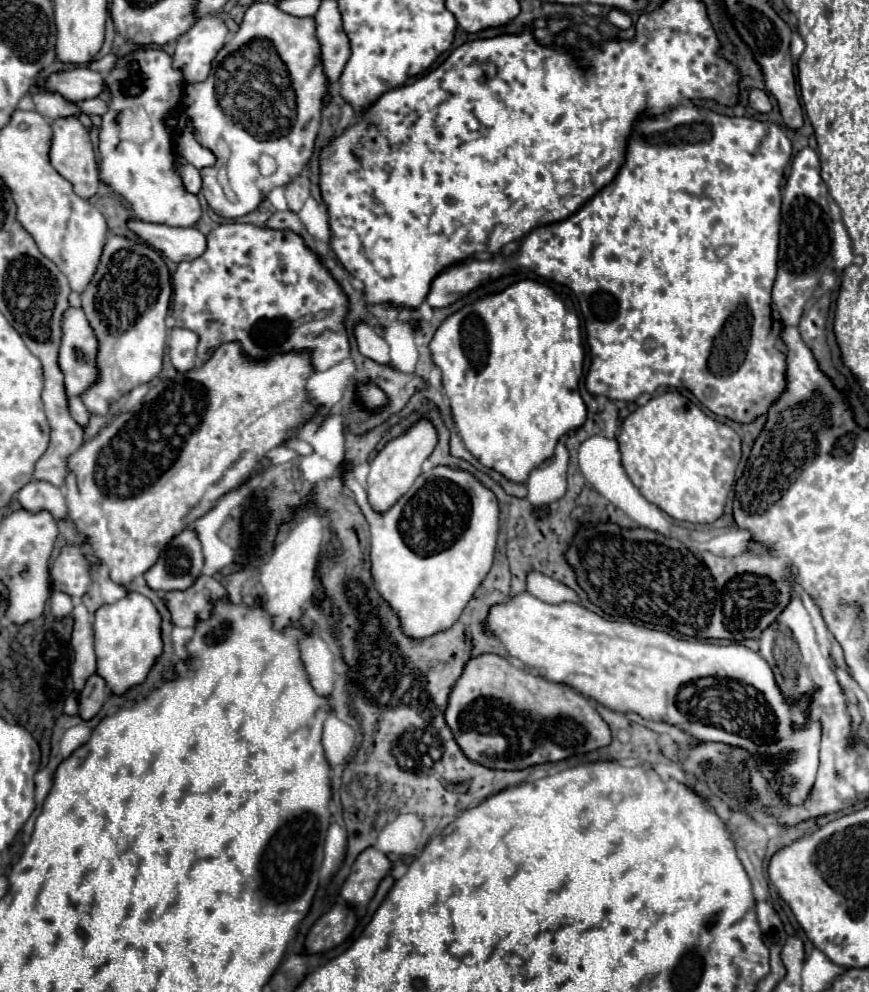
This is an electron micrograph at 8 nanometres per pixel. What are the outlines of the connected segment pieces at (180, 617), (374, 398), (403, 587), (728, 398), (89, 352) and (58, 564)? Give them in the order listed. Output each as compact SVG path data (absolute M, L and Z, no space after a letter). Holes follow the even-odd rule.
M199 576L193 586L181 592L167 592L163 602L171 612L171 622L175 626L195 626L195 618L207 620L213 602L227 596L225 586L213 576Z
M359 384L359 396L367 410L377 410L387 404L387 396L375 384Z
M435 466L433 470L419 474L407 494L403 494L385 512L371 508L365 486L355 480L351 470L345 474L345 484L355 494L355 500L371 528L371 572L375 588L383 600L391 604L395 614L399 614L403 632L411 638L425 638L439 630L447 630L447 626L453 626L493 564L499 528L497 496L471 472L451 466Z
M681 104L673 112L665 112L659 118L639 118L635 124L633 136L627 144L627 160L621 166L619 174L615 176L611 186L605 186L597 192L591 200L587 200L575 214L561 222L551 222L531 230L523 240L521 248L515 256L497 256L495 260L481 262L475 258L467 258L453 266L441 270L429 288L425 302L433 308L443 308L471 290L475 290L481 282L509 274L513 270L525 268L535 272L535 276L543 276L549 282L559 282L571 288L581 304L581 314L587 326L587 344L591 352L591 368L585 380L589 394L599 396L605 394L611 400L625 400L633 402L643 392L655 392L659 386L675 386L687 388L695 394L695 398L705 404L717 416L727 416L737 422L753 422L757 416L767 414L767 406L775 402L775 398L785 390L785 354L775 350L775 342L779 338L779 330L773 330L773 316L771 316L771 286L775 282L779 260L779 230L781 218L781 180L783 170L791 159L791 142L785 132L775 126L773 122L759 122L753 118L737 118L737 116L723 116L705 108ZM713 388L717 396L705 398L703 390Z
M67 308L67 314L61 318L61 348L59 348L59 368L65 376L67 396L81 394L91 382L95 382L95 334L91 334L91 326L87 326L87 318L79 308Z
M67 546L61 550L49 572L51 590L67 596L81 598L91 582L91 562L79 546Z

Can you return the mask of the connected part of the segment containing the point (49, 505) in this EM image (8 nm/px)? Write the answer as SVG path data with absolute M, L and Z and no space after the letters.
M31 480L27 482L19 492L17 500L25 510L51 510L55 518L65 518L67 508L65 508L65 498L59 488L51 486L49 482L43 480Z

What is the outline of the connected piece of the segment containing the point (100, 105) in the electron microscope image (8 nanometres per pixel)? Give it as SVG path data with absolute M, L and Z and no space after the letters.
M89 98L83 102L75 102L75 106L85 114L99 114L99 116L103 114L103 110L107 110L105 100L101 100L101 98Z

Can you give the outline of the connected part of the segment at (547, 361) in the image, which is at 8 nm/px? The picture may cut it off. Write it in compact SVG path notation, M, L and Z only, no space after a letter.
M517 280L513 284L509 284L507 288L503 288L501 292L493 292L493 294L485 294L481 296L477 302L463 306L461 310L457 310L455 314L451 314L449 318L443 320L443 324L435 330L433 340L429 342L429 350L433 356L433 362L439 366L441 374L443 374L443 386L445 386L445 394L451 402L451 412L455 414L455 424L457 430L461 434L461 440L465 444L465 448L487 468L495 468L497 472L501 472L505 478L513 480L513 482L525 482L527 474L543 464L547 458L553 456L555 444L557 440L567 434L571 428L579 428L585 422L585 404L581 400L579 394L579 378L583 372L583 338L581 338L581 324L579 324L579 316L575 312L575 306L571 304L571 308L567 308L567 304L557 296L559 292L555 292L549 284L539 282L539 280Z

